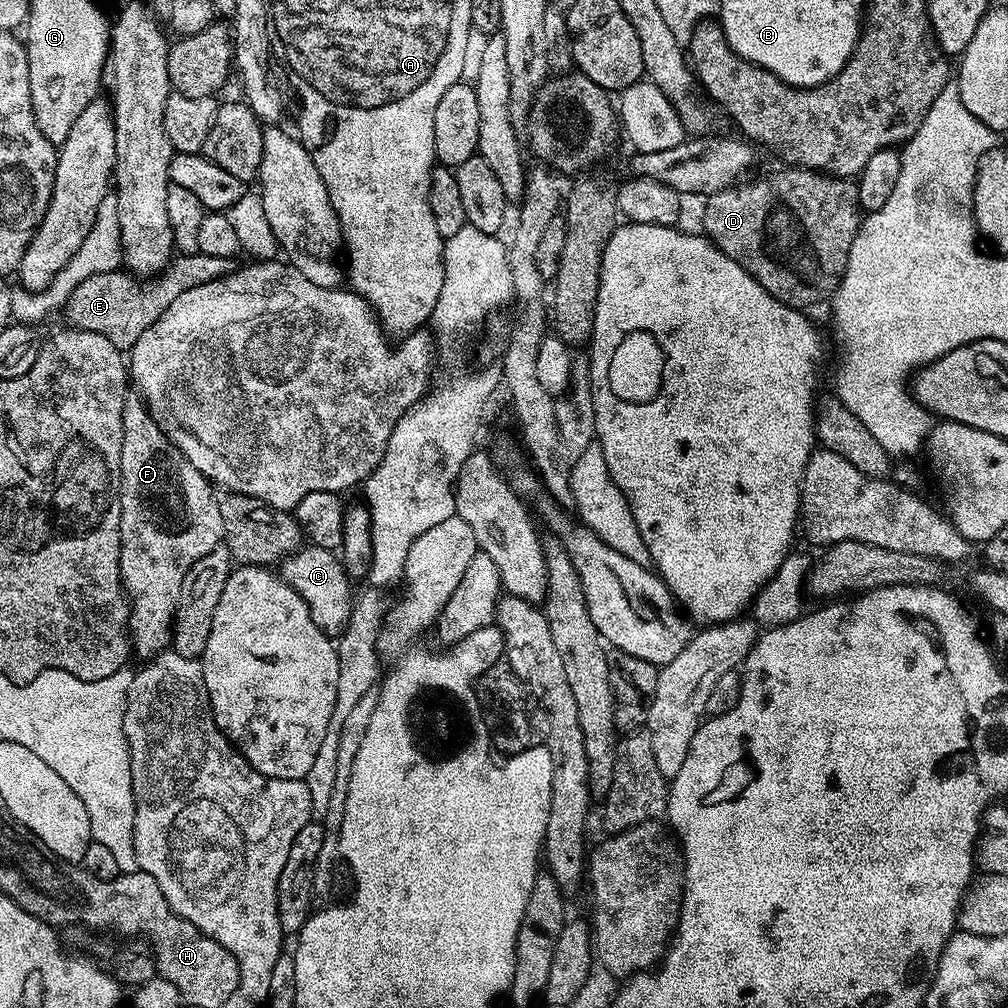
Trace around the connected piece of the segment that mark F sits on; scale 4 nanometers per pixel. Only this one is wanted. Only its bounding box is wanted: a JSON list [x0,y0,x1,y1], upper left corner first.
[120,394,224,661]

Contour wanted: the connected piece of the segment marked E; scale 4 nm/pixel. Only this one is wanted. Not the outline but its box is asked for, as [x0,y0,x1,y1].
[66,252,233,350]

